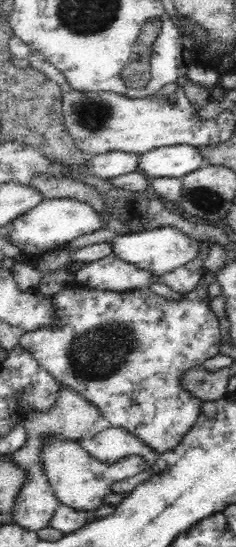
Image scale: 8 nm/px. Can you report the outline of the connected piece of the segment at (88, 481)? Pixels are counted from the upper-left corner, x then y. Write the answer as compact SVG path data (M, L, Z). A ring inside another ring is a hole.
M46 437L39 447L39 458L49 484L58 496L61 504L72 506L76 510L98 509L104 503L104 497L112 493L110 487L117 481L134 477L148 468L146 458L140 454L130 454L116 461L103 462L90 455L76 438Z

